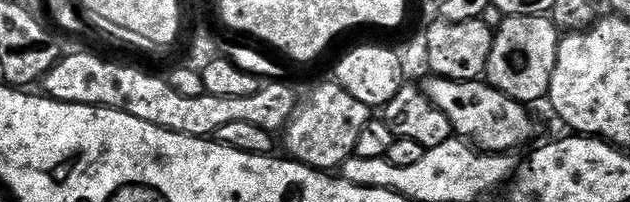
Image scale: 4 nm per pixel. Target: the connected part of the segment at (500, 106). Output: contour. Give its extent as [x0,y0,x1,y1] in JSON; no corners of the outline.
[422,76,535,154]

